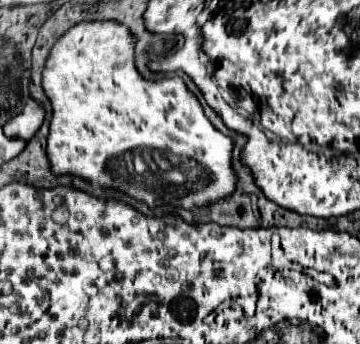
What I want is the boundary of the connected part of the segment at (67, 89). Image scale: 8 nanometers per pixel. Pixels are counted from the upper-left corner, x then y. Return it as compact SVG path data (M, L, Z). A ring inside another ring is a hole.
M115 21L79 23L53 45L43 71L43 89L53 105L51 133L47 139L47 155L53 173L71 173L91 181L93 185L115 187L139 201L145 201L149 207L155 207L155 201L163 199L165 205L191 209L231 195L237 181L231 169L233 141L213 129L203 115L199 101L185 89L183 79L141 79L133 65L133 45L135 41L127 27ZM161 159L167 159L171 169L161 171L157 165L155 171L155 163Z

